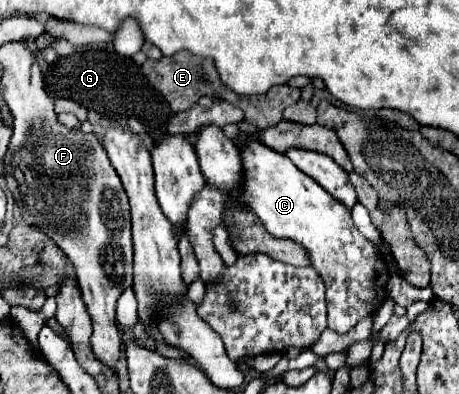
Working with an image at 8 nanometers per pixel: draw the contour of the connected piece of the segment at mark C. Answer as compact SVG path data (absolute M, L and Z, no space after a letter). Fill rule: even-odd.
M251 141L247 149L241 149L241 157L245 163L243 199L249 209L273 237L299 243L309 253L315 271L323 277L329 329L347 333L359 319L373 315L387 299L387 281L379 277L379 251L375 251L375 245L357 231L351 211L333 199L317 181L299 171L283 153L275 153L259 145L259 141Z

